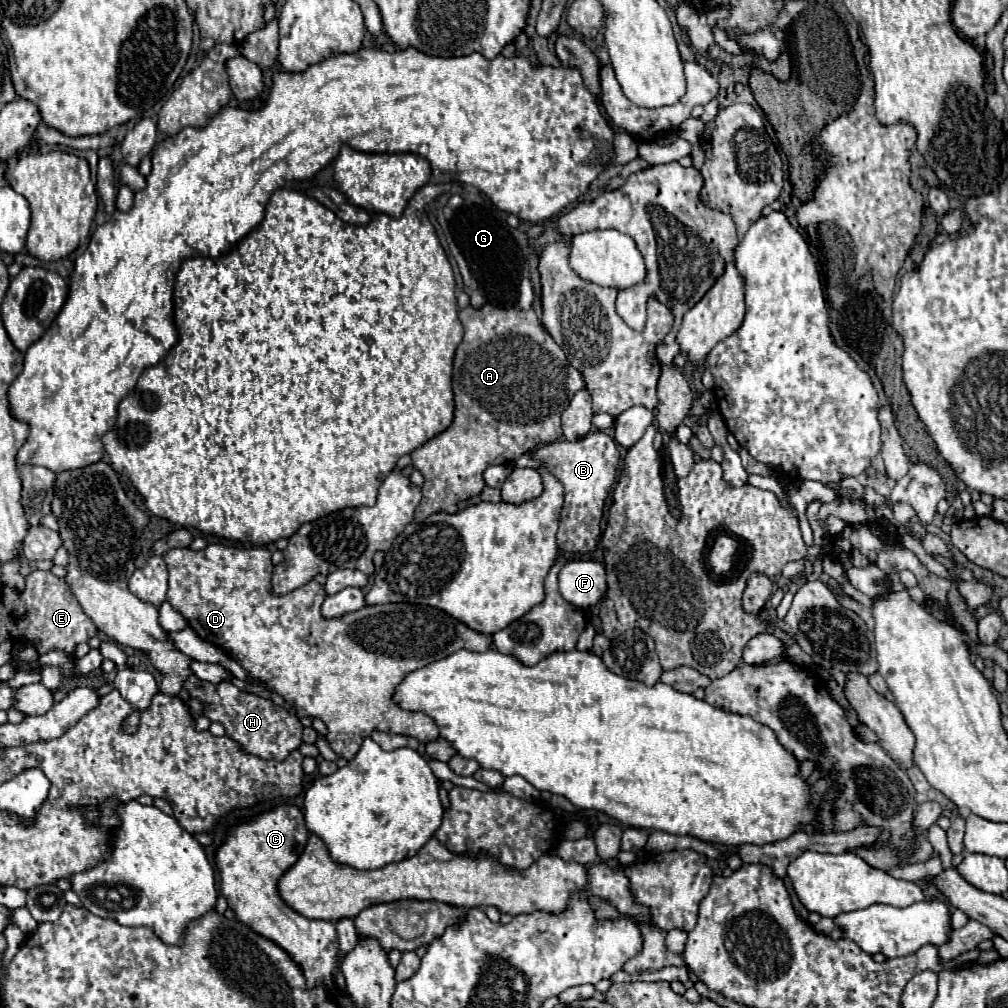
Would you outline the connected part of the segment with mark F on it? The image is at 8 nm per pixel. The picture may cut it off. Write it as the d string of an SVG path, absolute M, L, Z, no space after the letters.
M592 560L566 562L558 574L558 580L562 598L578 608L594 606L606 594L604 566Z

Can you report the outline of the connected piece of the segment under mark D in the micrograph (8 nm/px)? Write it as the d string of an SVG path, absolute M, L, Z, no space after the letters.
M208 544L204 550L200 552L194 552L190 548L176 548L176 550L168 550L164 554L164 562L168 566L168 572L170 572L170 588L168 588L168 602L172 604L174 610L178 610L186 622L190 624L190 628L206 642L214 644L214 646L220 646L222 650L226 650L226 654L230 654L232 658L236 658L238 664L242 664L242 668L248 672L250 680L254 684L260 684L262 688L274 692L274 694L280 694L298 714L298 718L320 718L326 728L328 728L328 744L330 748L346 758L346 760L352 760L358 752L358 748L362 746L362 740L368 738L374 730L382 730L382 732L392 732L392 734L404 734L404 736L412 736L420 742L430 742L430 740L436 740L438 738L438 726L434 724L434 720L430 720L426 714L422 712L406 712L402 710L400 706L396 706L392 702L392 692L396 688L396 684L402 682L402 678L406 674L410 674L412 670L418 670L434 660L440 660L440 658L446 658L462 648L466 650L474 650L474 652L484 652L490 648L490 636L486 634L480 634L476 630L470 630L466 624L454 620L452 616L444 614L442 610L436 610L436 608L430 608L430 606L418 606L418 604L384 604L384 606L364 606L362 610L356 610L352 614L346 614L342 618L332 618L332 620L326 620L322 618L320 614L320 606L322 606L322 600L326 598L326 592L324 588L318 584L318 582L308 582L304 584L302 588L296 588L288 594L282 594L282 596L274 596L271 588L271 577L274 570L274 564L271 560L271 552L268 548L258 548L258 546L236 546L236 544Z

